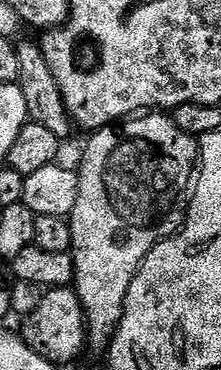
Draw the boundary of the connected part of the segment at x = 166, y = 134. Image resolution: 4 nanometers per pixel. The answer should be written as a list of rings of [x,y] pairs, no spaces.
[[[144,112],[119,124],[104,127],[91,135],[84,159],[78,165],[80,195],[70,216],[74,255],[74,289],[84,305],[88,324],[87,345],[107,351],[120,327],[130,284],[140,271],[144,257],[157,242],[180,233],[185,225],[184,193],[188,190],[198,166],[200,143],[193,135],[178,128],[175,117],[164,112]]]

